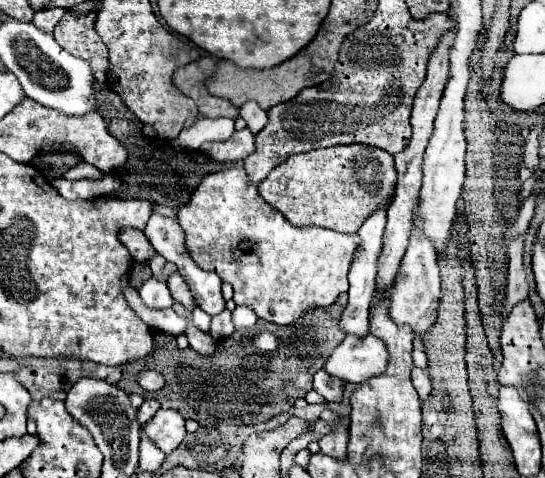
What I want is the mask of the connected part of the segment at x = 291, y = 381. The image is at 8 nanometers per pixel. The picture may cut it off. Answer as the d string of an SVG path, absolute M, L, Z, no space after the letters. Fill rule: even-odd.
M342 294L342 296L338 296L338 300L332 306L310 310L310 312L306 312L306 316L302 320L296 320L292 326L276 326L276 324L270 324L266 320L260 320L256 324L256 330L252 330L250 334L268 330L268 332L276 334L278 340L280 340L280 348L278 350L264 352L264 354L260 350L256 350L254 346L250 346L250 344L246 344L246 346L242 344L242 340L244 340L242 334L244 332L236 332L236 336L220 340L216 344L216 352L212 356L200 356L192 348L180 350L176 340L174 340L174 336L170 336L166 332L160 332L160 330L154 330L152 332L152 336L154 336L154 350L144 360L130 360L130 362L120 366L122 380L118 382L118 388L124 390L126 394L140 394L146 400L148 398L156 398L162 408L176 410L186 420L188 418L196 420L200 426L260 424L260 422L272 420L274 416L278 416L282 412L288 412L298 398L304 398L304 394L312 390L312 376L326 364L326 360L332 354L332 350L344 340L346 334L338 328L338 322L340 322L342 310L346 308L346 302L348 302L348 294ZM146 368L158 370L166 378L166 384L164 384L162 390L146 392L146 390L140 388L136 378L138 378L138 372L146 370Z

